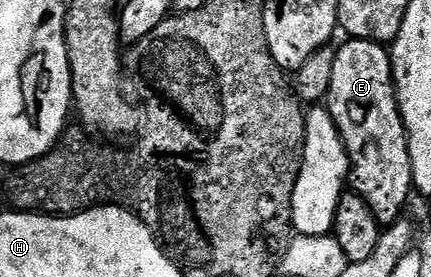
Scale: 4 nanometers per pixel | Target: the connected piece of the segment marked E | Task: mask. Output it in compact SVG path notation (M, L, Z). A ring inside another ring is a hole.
M354 38L346 41L345 47L340 47L335 56L335 64L331 68L331 88L329 89L329 97L327 99L327 109L329 115L335 120L339 136L343 140L345 150L349 154L349 177L348 185L351 187L352 193L363 196L363 200L367 200L367 204L371 208L371 212L375 212L378 222L382 227L388 228L395 222L402 221L405 205L409 202L409 194L414 193L413 173L411 172L411 156L409 155L409 135L405 132L405 121L401 119L401 109L397 107L397 92L393 88L393 59L390 51L386 49L380 42L368 42L362 38Z

